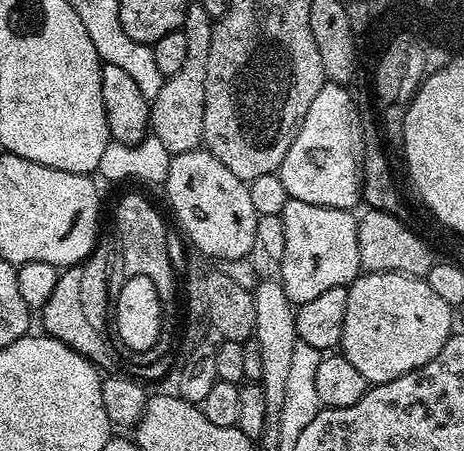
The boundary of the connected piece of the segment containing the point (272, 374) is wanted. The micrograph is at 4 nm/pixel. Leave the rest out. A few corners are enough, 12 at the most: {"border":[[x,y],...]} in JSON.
{"border":[[280,280],[253,292],[266,414],[282,411],[296,310]]}

